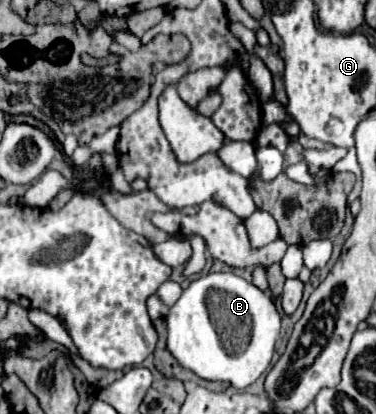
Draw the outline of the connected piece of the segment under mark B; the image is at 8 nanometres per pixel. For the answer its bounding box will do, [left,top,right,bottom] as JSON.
[167,272,281,390]

